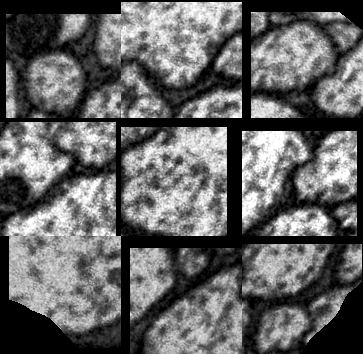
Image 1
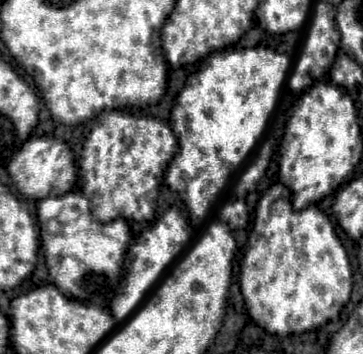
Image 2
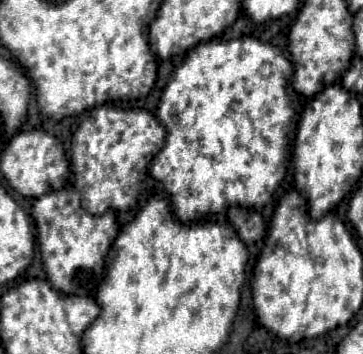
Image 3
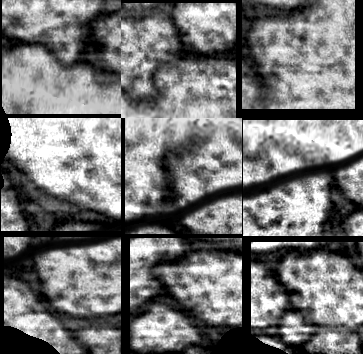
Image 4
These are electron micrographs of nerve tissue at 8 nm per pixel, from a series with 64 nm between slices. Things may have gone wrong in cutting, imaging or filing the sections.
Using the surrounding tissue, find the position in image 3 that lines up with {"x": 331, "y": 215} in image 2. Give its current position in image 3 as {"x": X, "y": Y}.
{"x": 348, "y": 225}

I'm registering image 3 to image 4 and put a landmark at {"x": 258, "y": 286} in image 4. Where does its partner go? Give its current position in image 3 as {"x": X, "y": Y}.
{"x": 321, "y": 113}

